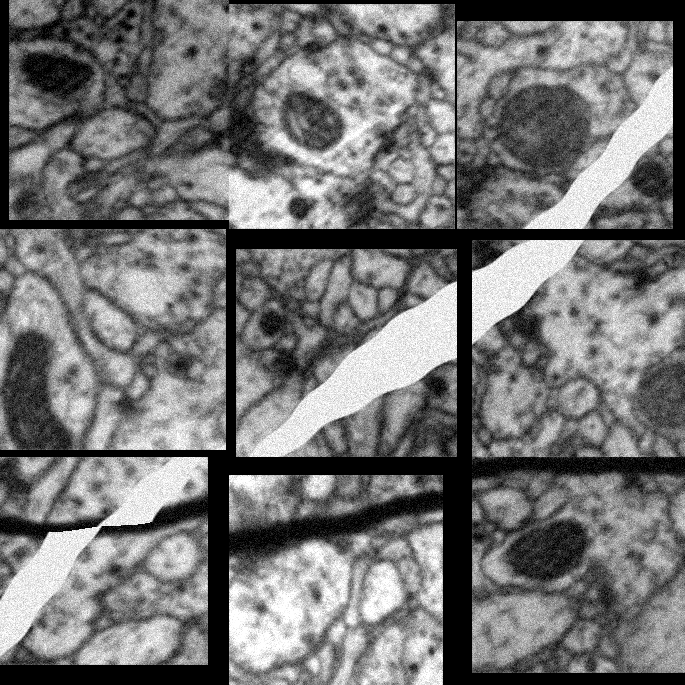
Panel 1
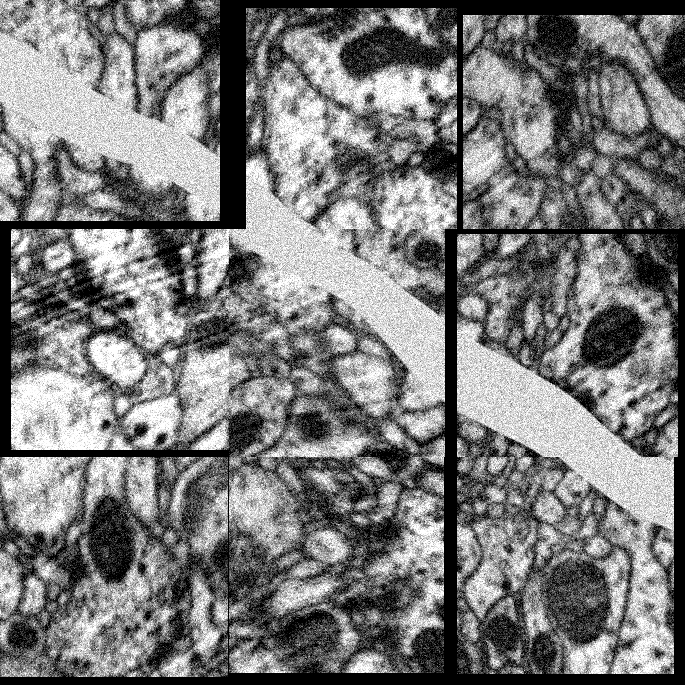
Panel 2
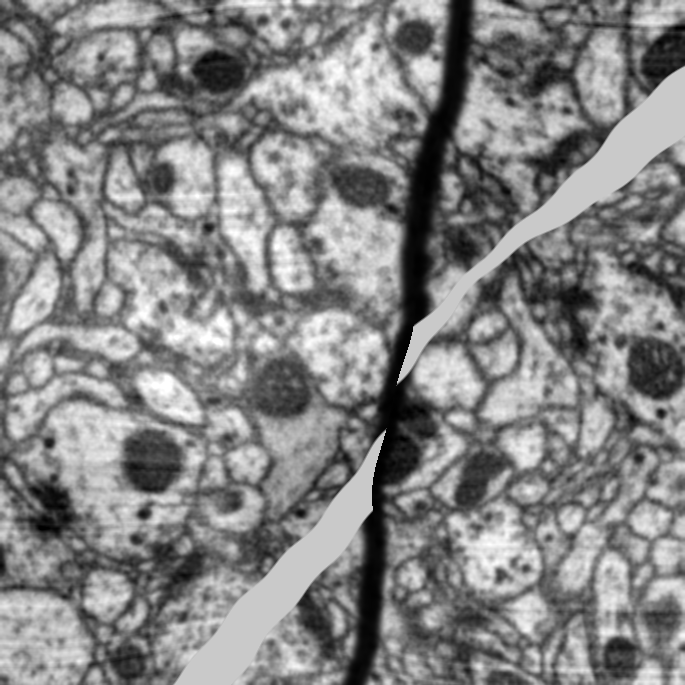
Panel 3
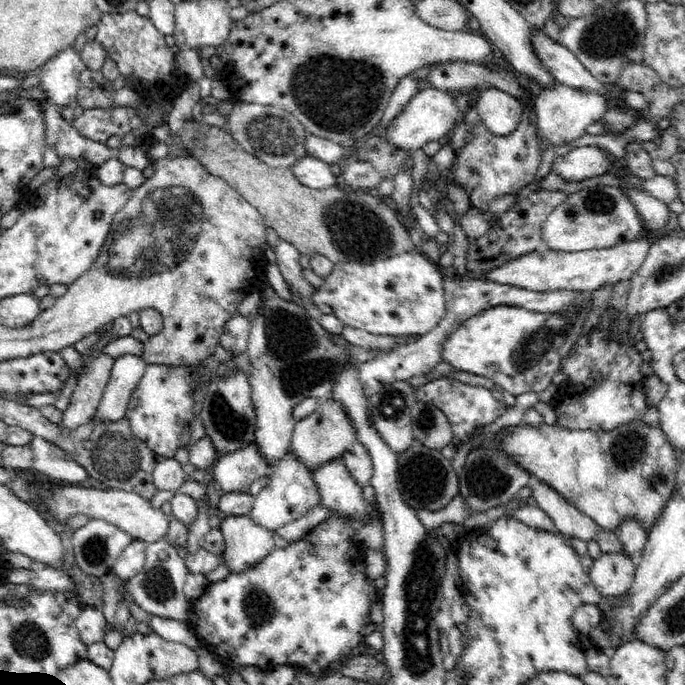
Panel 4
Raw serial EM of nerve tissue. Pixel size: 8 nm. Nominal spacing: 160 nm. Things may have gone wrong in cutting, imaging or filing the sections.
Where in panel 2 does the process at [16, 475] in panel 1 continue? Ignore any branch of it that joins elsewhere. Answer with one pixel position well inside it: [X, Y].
[394, 63]

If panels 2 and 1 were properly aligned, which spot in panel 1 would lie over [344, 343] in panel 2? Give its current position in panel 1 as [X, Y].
[307, 382]

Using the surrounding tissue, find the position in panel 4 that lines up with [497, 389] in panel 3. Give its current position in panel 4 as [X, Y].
[305, 448]

